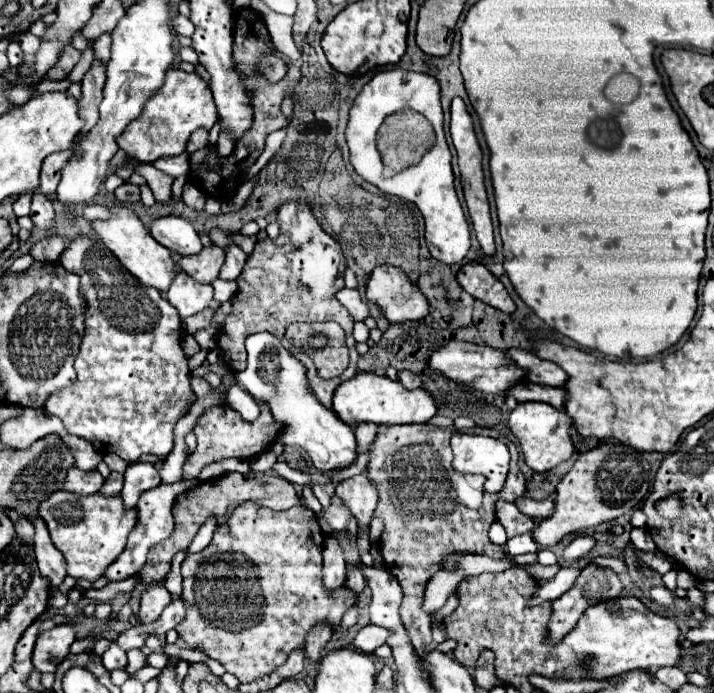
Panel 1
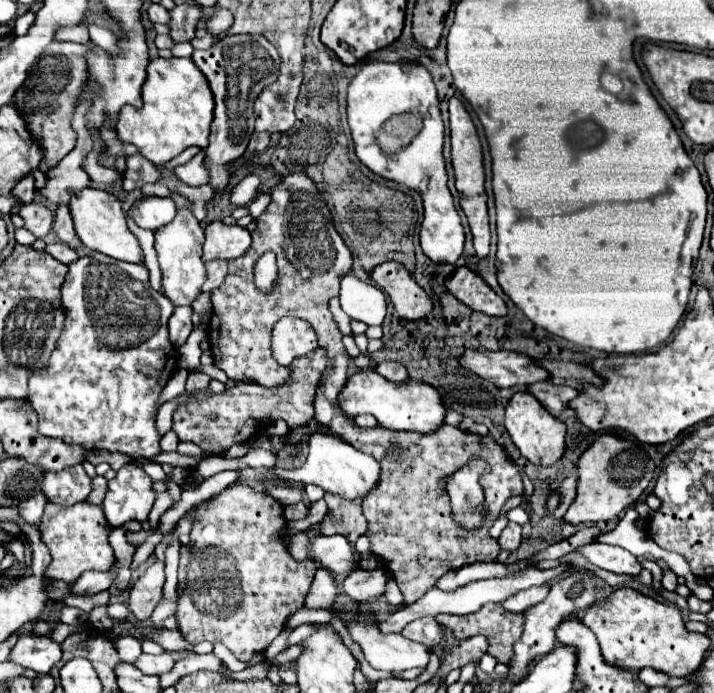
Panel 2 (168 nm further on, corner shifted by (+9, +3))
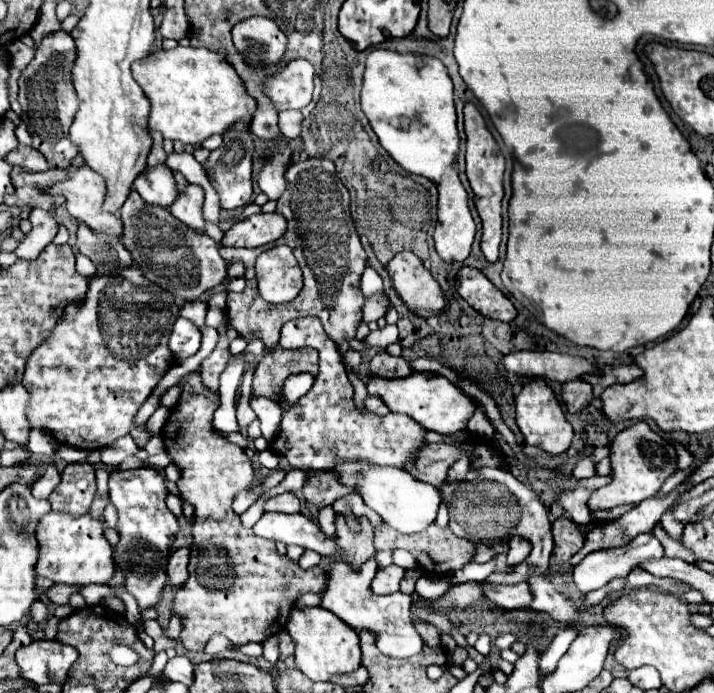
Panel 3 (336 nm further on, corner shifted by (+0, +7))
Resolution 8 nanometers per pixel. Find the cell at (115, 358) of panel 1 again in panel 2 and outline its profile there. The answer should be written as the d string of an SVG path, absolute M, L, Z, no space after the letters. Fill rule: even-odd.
M92 251L84 257L78 257L74 263L68 265L68 275L66 281L62 285L62 305L66 311L66 321L64 321L64 331L62 337L58 339L58 345L50 357L50 369L46 369L46 373L40 373L36 377L30 377L30 393L28 393L28 401L32 403L32 407L38 413L38 431L46 437L58 437L64 443L76 443L76 445L84 445L86 449L104 449L104 451L118 451L118 453L128 453L134 459L138 457L156 457L162 453L160 449L160 439L162 435L156 429L156 413L158 413L158 397L162 393L162 389L166 387L168 379L172 377L178 357L176 357L176 349L170 343L170 335L168 335L168 319L174 311L174 305L170 305L170 301L166 301L166 297L162 297L162 293L154 291L150 287L148 281L148 269L144 265L134 265L134 263L124 263L124 261L114 261L108 255L102 255L98 251ZM138 313L138 315L136 315ZM134 319L140 321L142 331L138 329L138 325L130 323Z

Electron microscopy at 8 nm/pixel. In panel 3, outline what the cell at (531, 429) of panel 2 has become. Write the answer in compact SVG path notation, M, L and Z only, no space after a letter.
M533 379L527 385L523 385L521 393L515 397L515 407L517 407L517 425L527 445L541 447L551 455L559 455L569 449L573 439L573 429L563 415L563 409L555 391L543 379Z

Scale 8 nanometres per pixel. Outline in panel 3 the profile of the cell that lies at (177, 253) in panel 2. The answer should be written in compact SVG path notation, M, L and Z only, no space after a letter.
M187 183L185 191L179 193L179 197L175 199L175 203L169 207L169 211L183 221L185 225L193 227L195 231L203 231L205 227L205 219L201 215L201 207L203 207L203 189L199 185L191 185Z

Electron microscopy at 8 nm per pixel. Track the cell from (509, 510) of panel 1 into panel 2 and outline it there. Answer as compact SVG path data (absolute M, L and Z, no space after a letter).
M508 523L506 529L502 531L502 535L498 537L500 547L506 551L516 551L520 541L522 541L522 525L518 525L518 523Z

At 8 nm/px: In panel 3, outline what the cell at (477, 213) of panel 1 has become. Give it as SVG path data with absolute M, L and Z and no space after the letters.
M467 103L465 109L465 135L467 135L467 177L471 183L471 189L475 193L475 207L479 211L479 217L483 221L483 237L481 237L481 251L489 263L495 263L499 259L499 243L501 243L501 201L503 201L503 171L505 171L505 159L499 151L499 145L495 143L493 135L489 133L483 115L473 103Z

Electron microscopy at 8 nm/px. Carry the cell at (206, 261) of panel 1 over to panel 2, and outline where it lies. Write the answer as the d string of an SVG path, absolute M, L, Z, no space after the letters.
M212 221L206 225L206 241L202 261L214 259L236 259L250 249L250 233L240 225L226 225L222 221Z

